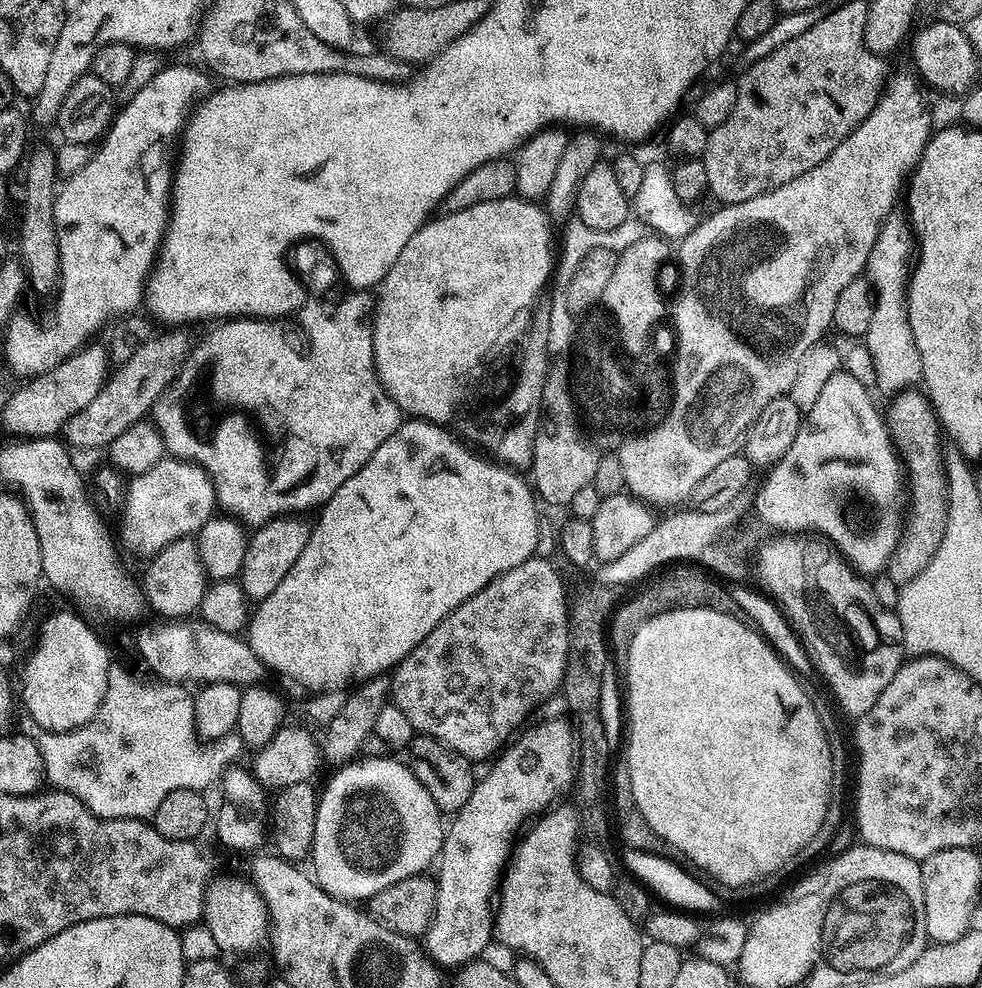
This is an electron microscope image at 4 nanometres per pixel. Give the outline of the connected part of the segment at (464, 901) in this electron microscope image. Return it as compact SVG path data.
M567 723L557 728L536 728L513 748L506 750L503 751L504 757L492 770L477 781L466 806L462 806L462 810L451 817L444 833L444 844L440 847L440 873L434 876L436 909L422 937L422 948L427 959L444 970L455 970L485 955L484 947L489 940L491 942L494 934L494 895L510 855L512 834L526 816L547 809L555 801L552 799L563 788L565 791L574 779L574 737Z

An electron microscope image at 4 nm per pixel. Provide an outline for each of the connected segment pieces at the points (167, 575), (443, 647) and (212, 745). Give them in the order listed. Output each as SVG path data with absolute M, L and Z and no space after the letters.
M185 538L170 542L170 546L166 546L161 552L156 553L147 561L148 569L144 572L144 594L142 596L148 599L148 604L157 612L157 617L163 618L165 621L183 620L192 618L197 615L202 606L202 598L206 594L210 583L206 570L202 564L202 558L198 552L198 546L195 539Z
M533 558L522 562L522 566L514 566L514 570L506 570L502 575L495 576L485 588L478 590L478 594L474 594L466 602L459 604L446 618L442 618L442 622L438 622L438 626L434 626L434 630L430 630L430 634L426 634L426 638L422 638L422 642L418 642L418 646L414 646L414 650L410 650L407 658L396 665L391 673L392 695L390 700L391 703L398 706L398 710L402 710L402 714L406 714L413 733L434 738L445 744L450 750L457 752L458 755L465 756L469 762L477 762L476 760L486 759L497 749L498 752L501 749L500 743L519 726L528 711L539 700L544 700L554 692L561 691L568 661L570 596L564 593L564 580L556 573L552 562L548 558Z
M116 662L109 663L108 666L108 677L106 678L106 694L102 698L102 706L98 706L98 714L94 714L94 718L90 722L86 722L84 725L82 725L80 728L75 728L74 730L70 730L69 732L45 732L40 729L40 727L37 724L28 722L25 723L25 728L22 728L23 735L29 736L33 742L36 743L36 746L38 750L40 751L40 754L42 756L42 762L44 763L44 775L46 777L47 783L49 784L53 789L62 791L62 792L69 792L70 794L74 794L74 798L78 798L78 802L82 802L84 805L86 805L89 810L91 810L92 813L94 813L96 816L100 817L102 820L142 820L147 821L149 818L152 817L154 814L154 810L158 810L158 805L161 804L161 802L164 801L166 798L166 794L174 794L174 790L182 790L183 788L195 788L197 790L208 790L208 787L211 786L212 783L219 781L221 777L223 777L223 774L227 768L233 767L237 763L236 760L240 756L240 751L245 751L246 745L243 740L239 736L239 734L233 734L230 736L223 736L222 738L218 738L217 740L209 740L205 742L203 739L201 739L199 733L196 730L196 722L195 722L195 716L194 716L194 696L191 691L187 687L178 685L178 684L166 684L163 682L151 682L152 684L147 684L144 680L139 680L136 676L131 676L130 673L127 672L124 668L119 668L118 665L116 665Z

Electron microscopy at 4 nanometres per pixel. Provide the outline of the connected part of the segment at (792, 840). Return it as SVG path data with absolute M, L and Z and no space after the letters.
M709 608L670 610L666 614L658 614L646 622L642 622L642 626L638 626L638 630L630 642L626 672L628 672L628 761L626 761L626 767L630 774L630 786L634 790L634 802L642 814L642 818L646 818L646 822L650 822L650 826L666 843L678 849L681 857L685 861L688 859L687 863L689 865L701 867L707 873L712 874L719 882L724 882L726 886L742 887L744 884L753 884L756 881L760 881L764 876L768 876L782 868L788 860L794 858L814 838L814 834L818 834L818 828L822 825L822 818L826 815L827 802L830 801L831 754L824 728L826 724L824 720L820 721L820 716L816 713L816 708L812 705L811 698L804 693L804 684L797 679L784 660L777 655L775 649L772 648L755 627L749 626L740 616L718 614L718 610L710 610Z

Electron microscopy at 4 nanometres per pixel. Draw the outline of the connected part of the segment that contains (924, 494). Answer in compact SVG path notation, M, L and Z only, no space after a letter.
M900 394L886 408L886 423L892 434L893 443L902 455L907 477L910 479L910 496L912 492L912 510L908 514L908 522L904 533L899 533L893 543L892 556L886 565L888 580L895 586L903 586L914 582L926 566L930 566L930 558L934 558L934 550L944 537L946 530L946 514L948 513L948 479L944 473L944 455L940 448L941 437L938 424L934 419L932 405L927 395Z

